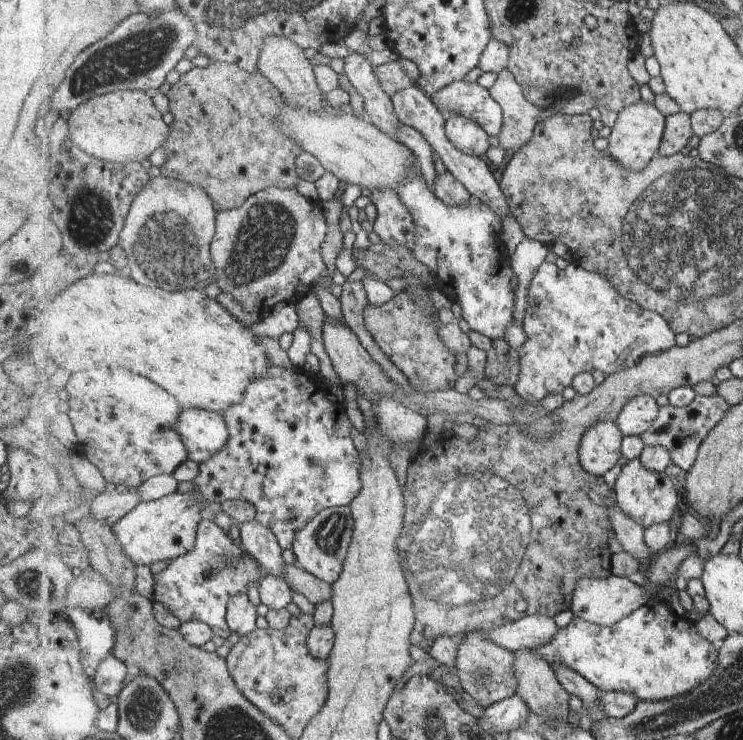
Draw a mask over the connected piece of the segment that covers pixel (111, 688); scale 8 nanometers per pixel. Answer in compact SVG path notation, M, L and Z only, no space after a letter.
M109 655L97 666L95 678L97 690L107 696L120 695L129 679L127 666L119 658Z

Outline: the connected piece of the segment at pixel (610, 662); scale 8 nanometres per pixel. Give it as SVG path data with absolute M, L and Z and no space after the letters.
M652 601L613 627L573 617L557 635L536 650L549 665L564 665L580 673L601 691L632 693L639 701L665 701L693 691L718 668L718 652L699 635L697 621L680 617L668 602Z

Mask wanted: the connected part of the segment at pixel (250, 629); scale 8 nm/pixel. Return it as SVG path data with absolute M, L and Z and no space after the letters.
M245 593L236 595L228 603L226 620L233 633L241 636L252 634L257 629L257 617L257 608Z

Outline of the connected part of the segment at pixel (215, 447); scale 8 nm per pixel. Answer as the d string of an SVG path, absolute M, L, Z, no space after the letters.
M204 409L183 410L178 432L186 445L190 460L207 463L228 444L230 431L223 414Z

